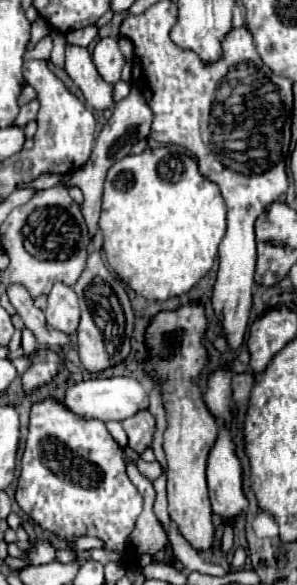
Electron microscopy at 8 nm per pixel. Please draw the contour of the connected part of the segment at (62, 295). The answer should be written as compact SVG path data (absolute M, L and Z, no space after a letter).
M62 282L54 284L52 292L48 294L46 320L52 328L60 332L76 334L78 320L80 320L80 308L78 308L78 296L70 286Z

